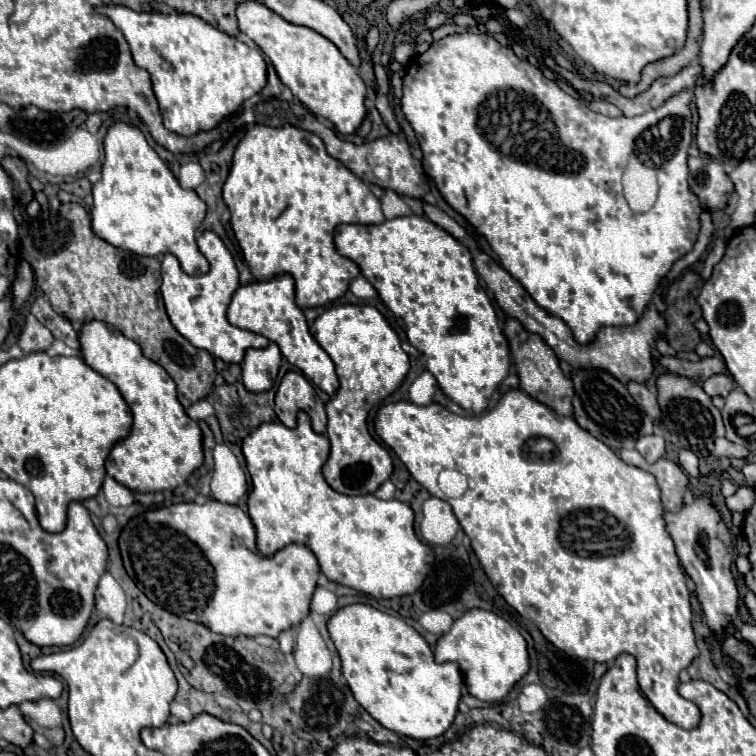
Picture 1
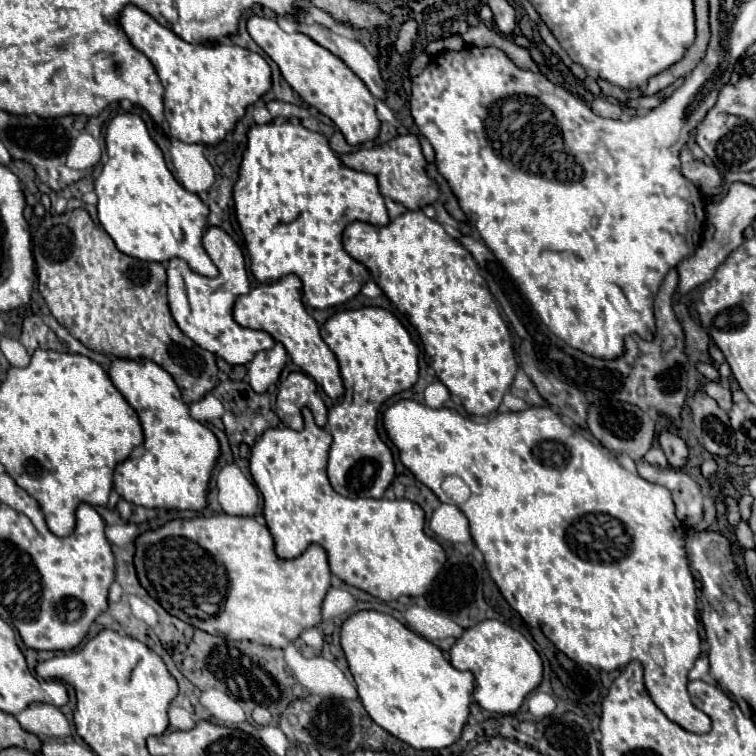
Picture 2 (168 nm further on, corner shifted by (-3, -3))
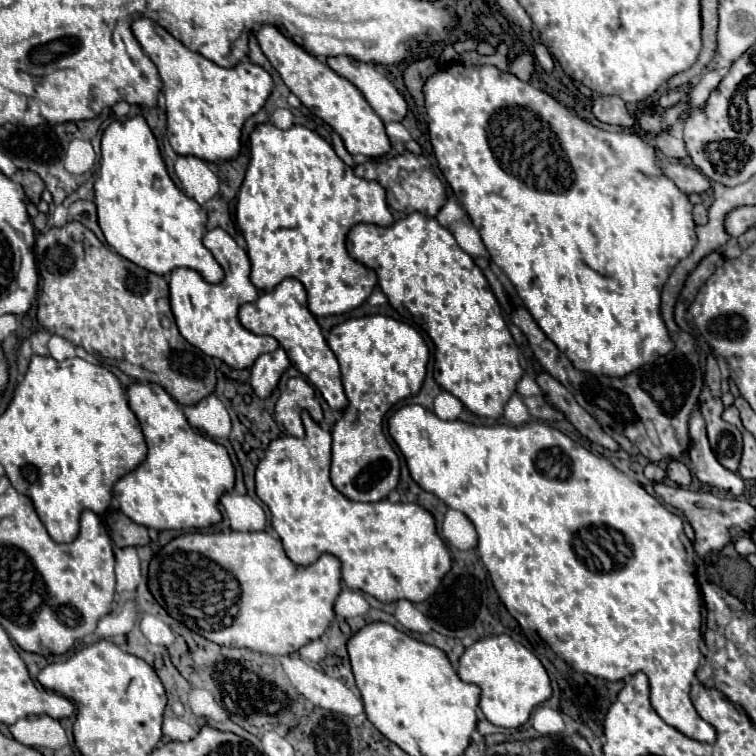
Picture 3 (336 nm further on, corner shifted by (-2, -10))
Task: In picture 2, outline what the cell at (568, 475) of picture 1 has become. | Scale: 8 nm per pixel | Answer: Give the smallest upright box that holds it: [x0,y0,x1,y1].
[383,401,711,733]

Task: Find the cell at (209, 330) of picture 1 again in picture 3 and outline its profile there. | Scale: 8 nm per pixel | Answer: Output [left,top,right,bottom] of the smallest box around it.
[170,228,278,368]

